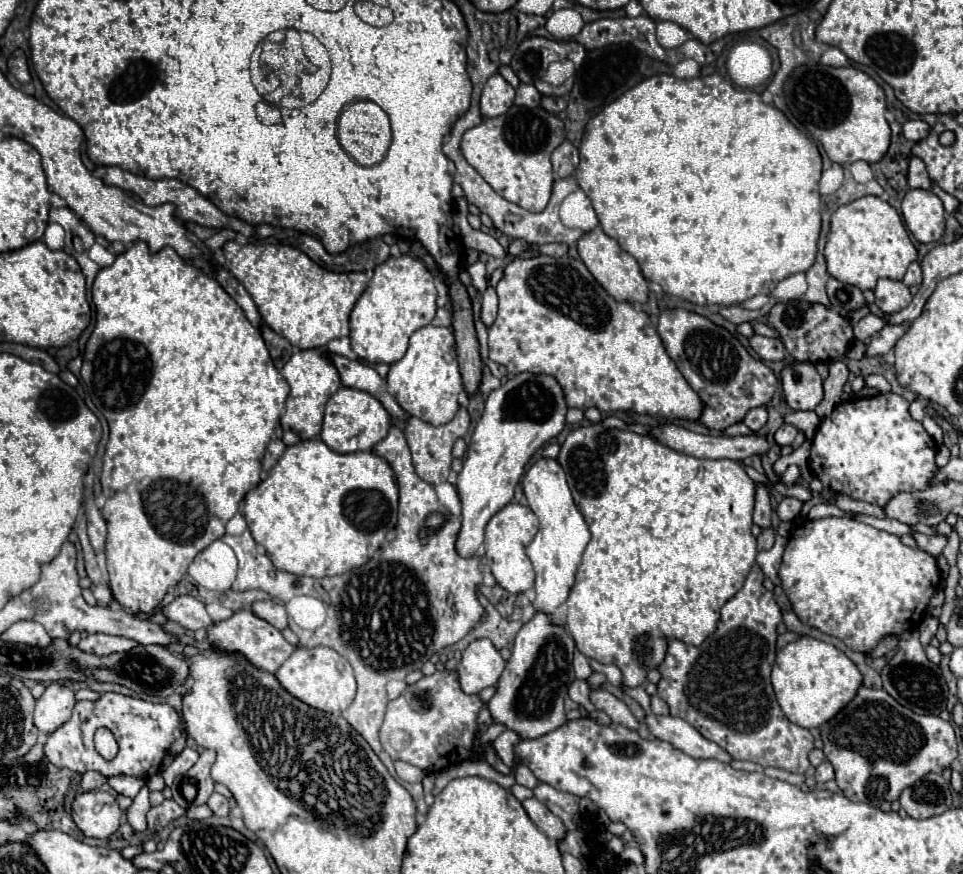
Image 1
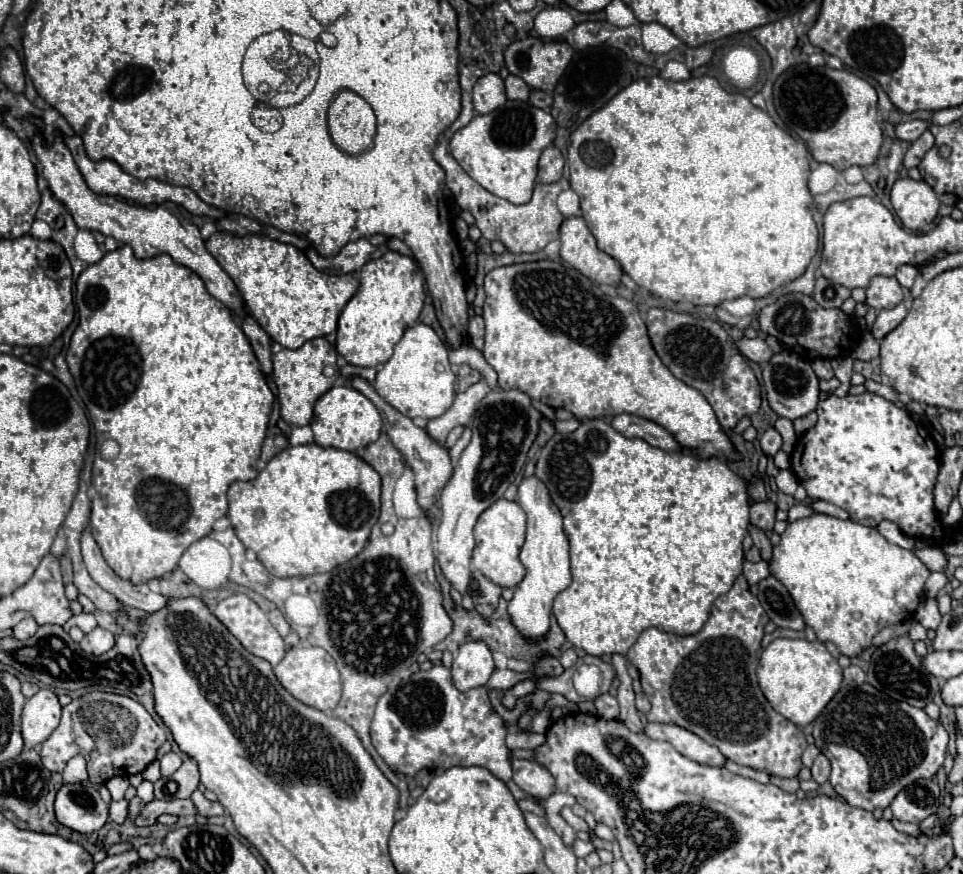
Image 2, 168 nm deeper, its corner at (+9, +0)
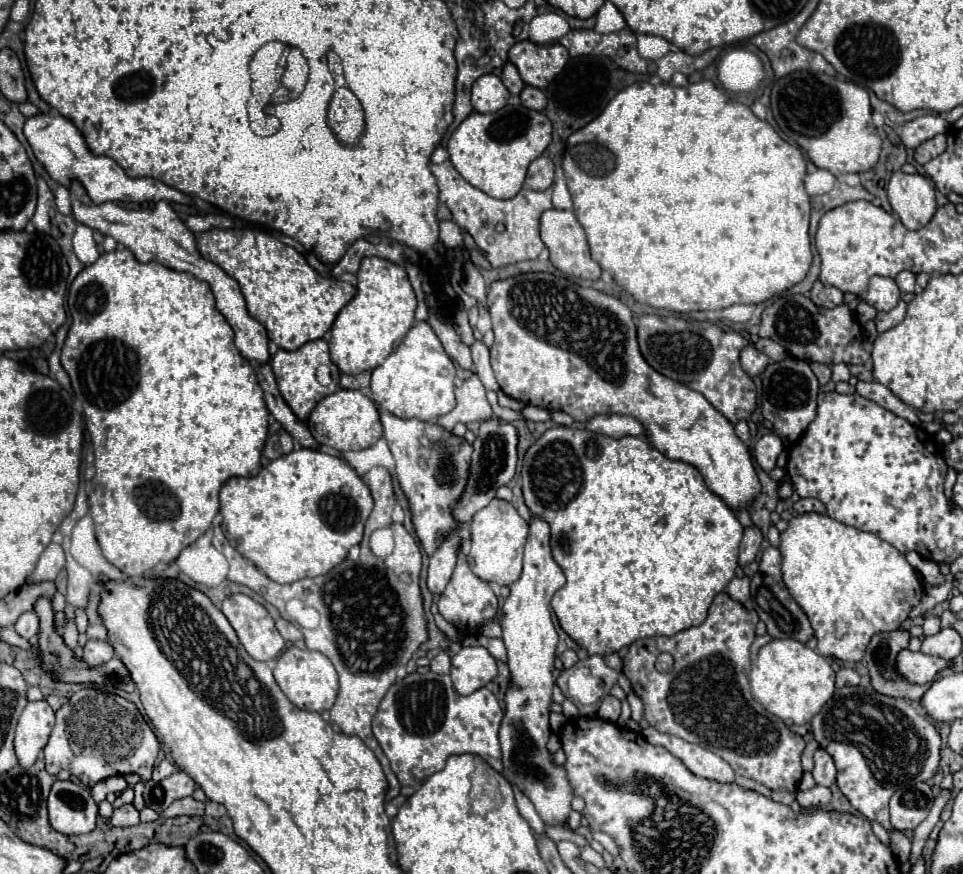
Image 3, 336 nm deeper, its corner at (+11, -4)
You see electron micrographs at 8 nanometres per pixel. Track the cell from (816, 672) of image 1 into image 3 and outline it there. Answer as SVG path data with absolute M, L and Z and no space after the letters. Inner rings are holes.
M786 638L772 640L758 652L750 670L750 694L770 712L792 724L808 724L834 694L834 670L824 656L806 644Z

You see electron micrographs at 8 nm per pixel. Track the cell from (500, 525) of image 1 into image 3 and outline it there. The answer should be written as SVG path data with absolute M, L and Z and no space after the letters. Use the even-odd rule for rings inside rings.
M494 498L486 508L474 514L472 524L472 546L468 562L472 572L484 582L498 582L500 586L512 586L522 574L522 552L528 536L528 522L516 512L516 508L500 498Z

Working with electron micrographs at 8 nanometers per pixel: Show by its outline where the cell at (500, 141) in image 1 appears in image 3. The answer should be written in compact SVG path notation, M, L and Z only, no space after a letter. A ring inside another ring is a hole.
M508 104L492 114L472 112L450 136L448 154L450 162L462 178L472 182L472 186L492 194L492 198L508 200L522 190L530 162L544 154L550 142L552 124L544 112L528 110L520 104Z

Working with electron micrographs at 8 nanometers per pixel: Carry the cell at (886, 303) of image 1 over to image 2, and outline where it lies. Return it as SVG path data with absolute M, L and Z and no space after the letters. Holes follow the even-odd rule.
M874 276L866 290L866 304L874 310L894 308L902 302L902 298L904 298L902 286L898 286L896 278L888 276Z

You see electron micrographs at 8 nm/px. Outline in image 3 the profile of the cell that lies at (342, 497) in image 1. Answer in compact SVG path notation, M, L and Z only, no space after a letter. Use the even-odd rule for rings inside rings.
M300 448L272 460L254 478L230 478L220 490L220 514L228 542L252 560L268 578L290 584L308 576L322 576L342 564L352 546L362 540L364 524L372 512L372 494L356 470L340 456Z

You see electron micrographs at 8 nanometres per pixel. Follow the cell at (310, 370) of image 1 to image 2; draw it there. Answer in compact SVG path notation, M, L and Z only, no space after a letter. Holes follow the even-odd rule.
M314 338L300 346L298 350L288 350L282 348L278 354L274 354L274 372L272 380L278 388L278 402L280 402L280 414L282 420L290 426L306 426L310 424L314 416L314 404L316 400L328 392L334 386L334 378L337 376L338 367L336 365L336 350L326 338ZM326 364L335 364L333 366Z

